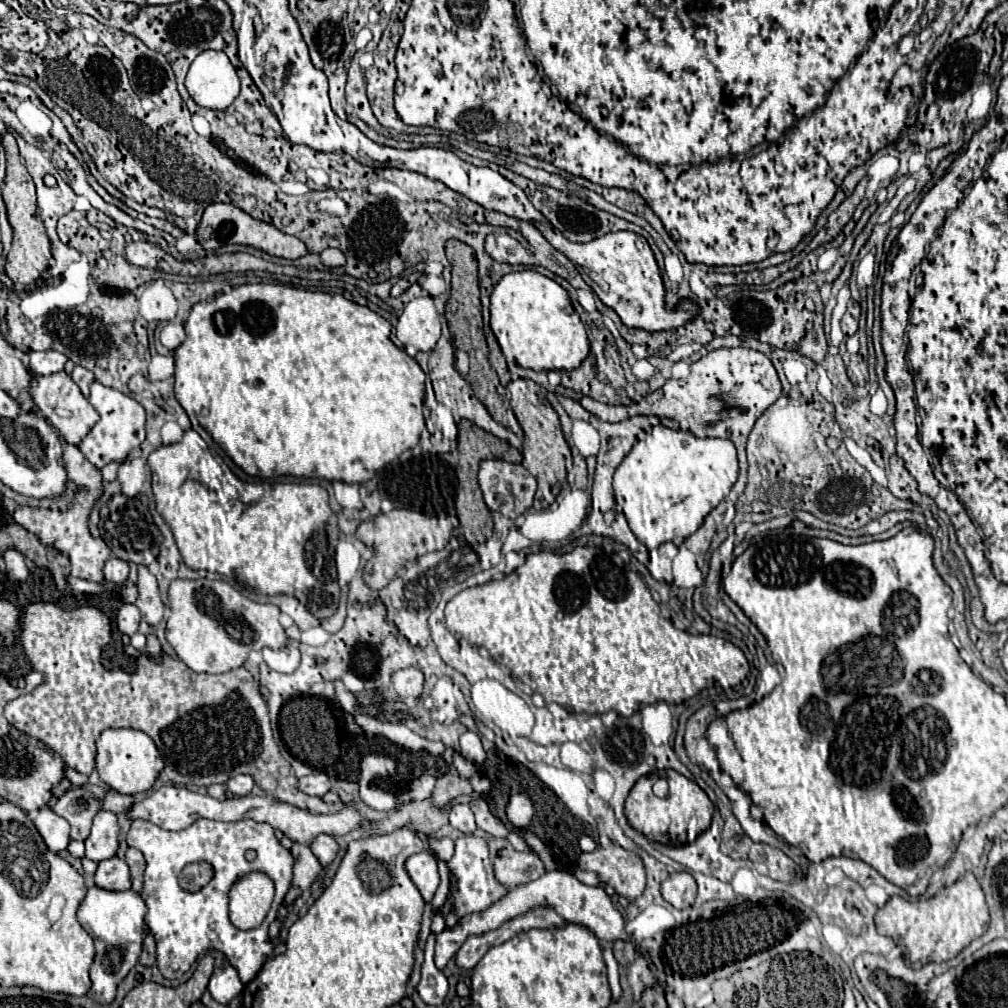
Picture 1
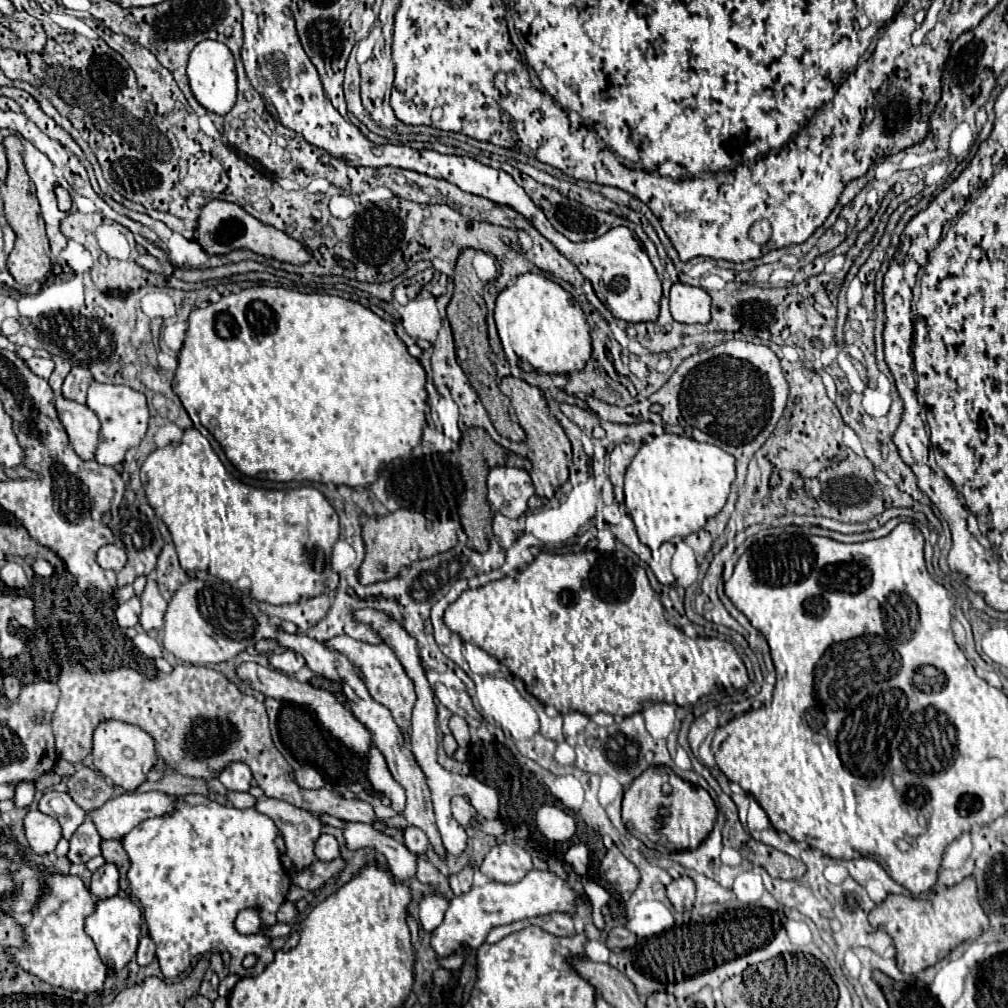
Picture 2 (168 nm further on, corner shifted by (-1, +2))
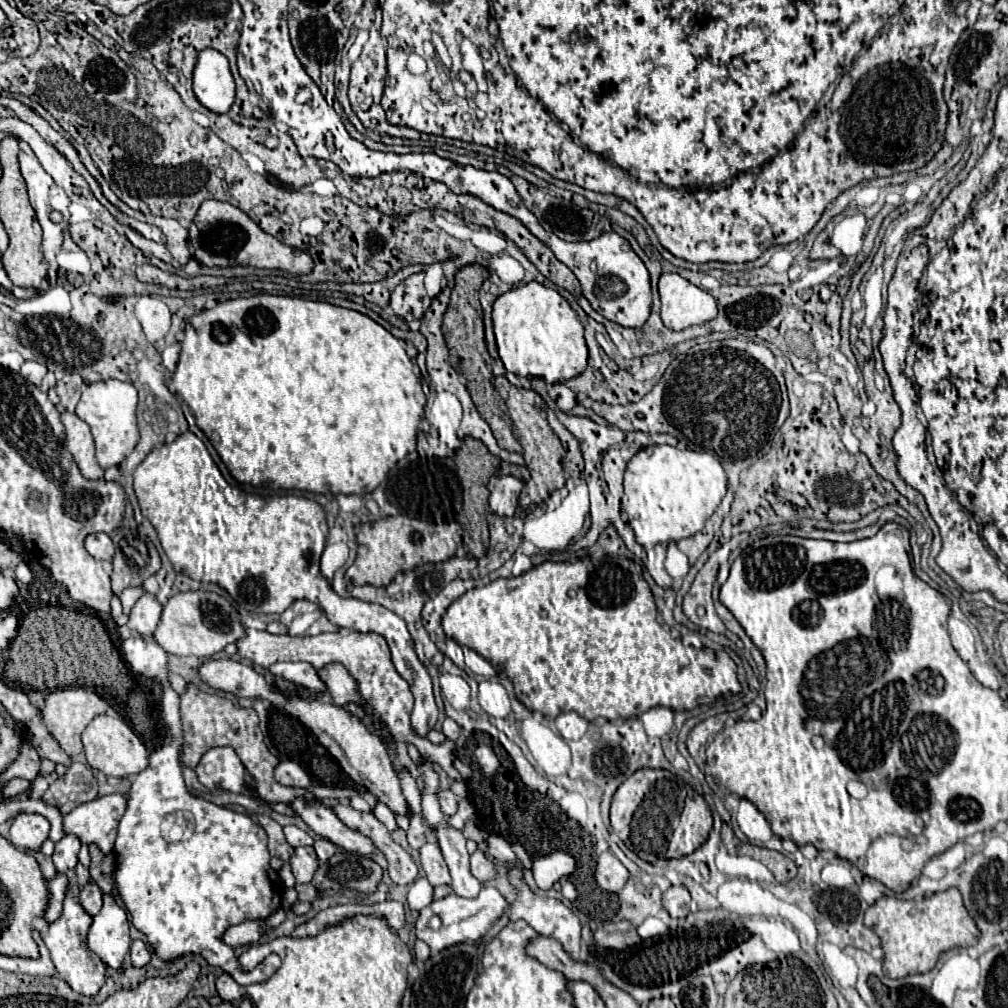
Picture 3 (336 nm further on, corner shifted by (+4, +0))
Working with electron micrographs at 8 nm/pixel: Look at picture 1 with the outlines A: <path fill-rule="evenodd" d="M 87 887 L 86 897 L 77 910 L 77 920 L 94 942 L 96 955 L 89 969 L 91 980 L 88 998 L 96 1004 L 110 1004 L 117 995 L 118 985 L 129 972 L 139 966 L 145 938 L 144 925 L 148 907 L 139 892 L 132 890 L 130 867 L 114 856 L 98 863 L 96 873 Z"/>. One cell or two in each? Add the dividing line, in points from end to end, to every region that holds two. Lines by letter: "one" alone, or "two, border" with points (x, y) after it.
A: two, border (92, 883), (105, 889), (131, 889)

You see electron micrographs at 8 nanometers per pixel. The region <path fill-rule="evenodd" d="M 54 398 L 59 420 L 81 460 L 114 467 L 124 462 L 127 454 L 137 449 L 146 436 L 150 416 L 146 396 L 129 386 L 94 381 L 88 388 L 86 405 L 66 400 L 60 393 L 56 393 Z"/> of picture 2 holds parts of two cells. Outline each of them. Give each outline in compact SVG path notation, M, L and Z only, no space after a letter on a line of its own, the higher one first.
M92 382L87 391L86 405L101 423L99 444L94 458L95 464L114 467L124 462L131 450L137 449L146 436L149 409L146 396L129 386Z
M56 393L55 407L71 447L81 460L94 461L99 444L101 423L87 405L66 400L63 395Z

